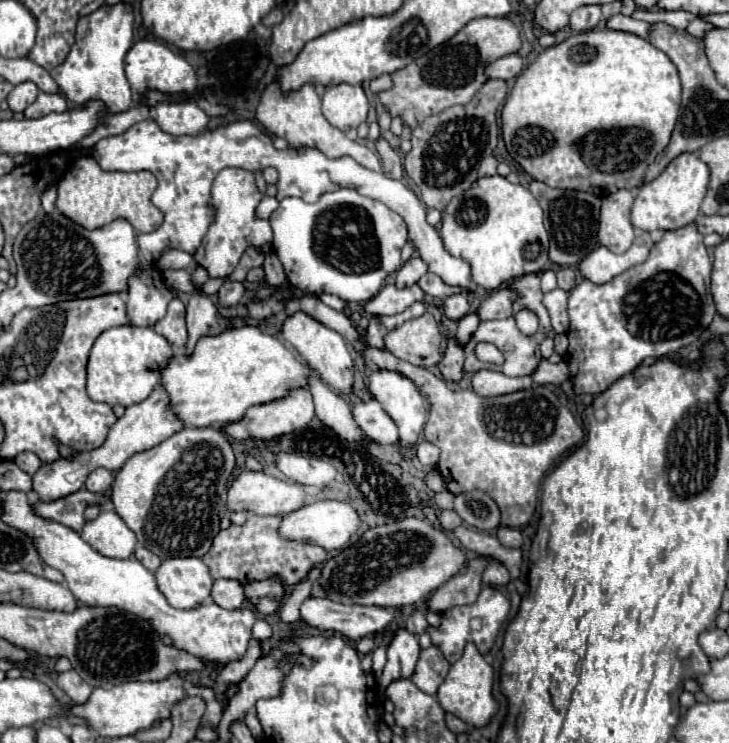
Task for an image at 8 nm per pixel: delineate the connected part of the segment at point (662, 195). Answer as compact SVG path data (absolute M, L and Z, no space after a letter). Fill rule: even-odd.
M681 153L675 157L665 171L653 179L651 183L643 185L635 197L635 205L631 209L631 223L635 229L641 231L671 231L691 225L699 215L701 201L705 197L709 183L709 167L699 159L697 153Z

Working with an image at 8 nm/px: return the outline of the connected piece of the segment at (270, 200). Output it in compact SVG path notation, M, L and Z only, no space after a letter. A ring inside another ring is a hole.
M263 197L261 199L261 203L257 205L257 217L261 217L261 219L269 219L271 217L271 213L277 209L277 205L279 205L279 201L275 199L275 197Z

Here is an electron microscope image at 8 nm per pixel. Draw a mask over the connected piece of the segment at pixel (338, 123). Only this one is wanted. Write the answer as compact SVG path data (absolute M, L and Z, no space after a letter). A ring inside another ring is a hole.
M339 83L327 87L323 95L323 115L333 127L341 131L359 127L367 119L367 111L369 101L361 85Z

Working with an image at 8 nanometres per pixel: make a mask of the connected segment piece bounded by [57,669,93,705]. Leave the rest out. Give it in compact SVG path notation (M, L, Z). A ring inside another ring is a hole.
M75 669L71 671L65 671L65 673L59 673L57 677L57 685L59 689L63 689L75 703L83 705L87 699L89 699L89 693L93 691L81 677Z

